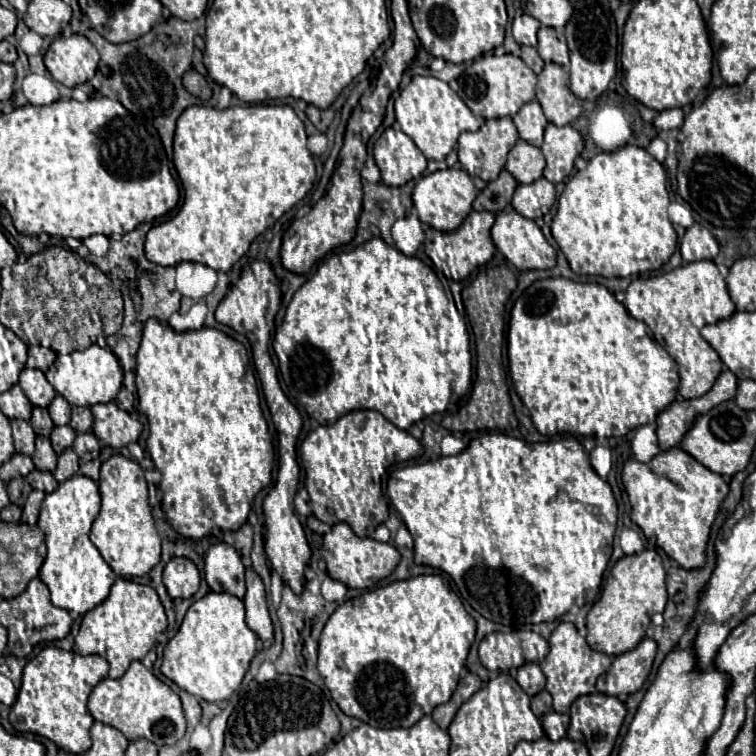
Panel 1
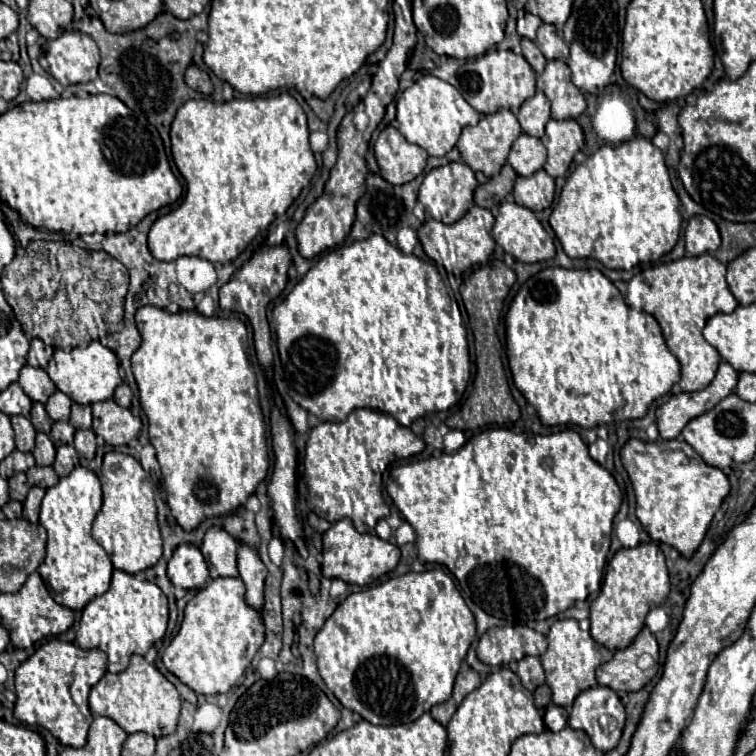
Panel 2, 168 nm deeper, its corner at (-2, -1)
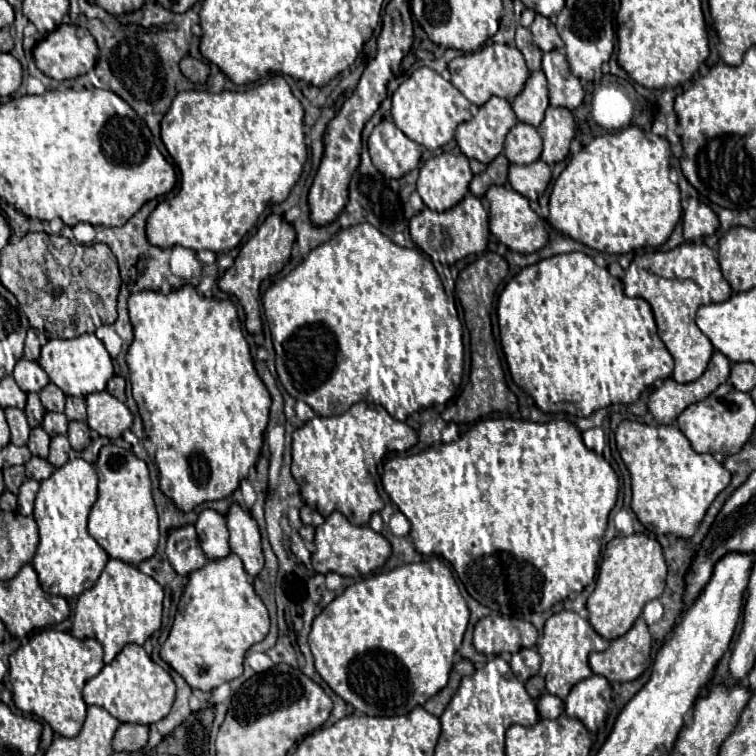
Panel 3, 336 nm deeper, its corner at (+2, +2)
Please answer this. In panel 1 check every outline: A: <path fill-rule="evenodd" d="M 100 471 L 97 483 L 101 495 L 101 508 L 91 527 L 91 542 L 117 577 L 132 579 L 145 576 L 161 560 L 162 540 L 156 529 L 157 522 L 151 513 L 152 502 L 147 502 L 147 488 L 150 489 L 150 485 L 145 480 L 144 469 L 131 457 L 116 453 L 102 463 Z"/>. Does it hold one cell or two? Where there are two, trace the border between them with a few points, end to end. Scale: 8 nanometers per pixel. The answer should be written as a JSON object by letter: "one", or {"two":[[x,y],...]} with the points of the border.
{"A":"one"}

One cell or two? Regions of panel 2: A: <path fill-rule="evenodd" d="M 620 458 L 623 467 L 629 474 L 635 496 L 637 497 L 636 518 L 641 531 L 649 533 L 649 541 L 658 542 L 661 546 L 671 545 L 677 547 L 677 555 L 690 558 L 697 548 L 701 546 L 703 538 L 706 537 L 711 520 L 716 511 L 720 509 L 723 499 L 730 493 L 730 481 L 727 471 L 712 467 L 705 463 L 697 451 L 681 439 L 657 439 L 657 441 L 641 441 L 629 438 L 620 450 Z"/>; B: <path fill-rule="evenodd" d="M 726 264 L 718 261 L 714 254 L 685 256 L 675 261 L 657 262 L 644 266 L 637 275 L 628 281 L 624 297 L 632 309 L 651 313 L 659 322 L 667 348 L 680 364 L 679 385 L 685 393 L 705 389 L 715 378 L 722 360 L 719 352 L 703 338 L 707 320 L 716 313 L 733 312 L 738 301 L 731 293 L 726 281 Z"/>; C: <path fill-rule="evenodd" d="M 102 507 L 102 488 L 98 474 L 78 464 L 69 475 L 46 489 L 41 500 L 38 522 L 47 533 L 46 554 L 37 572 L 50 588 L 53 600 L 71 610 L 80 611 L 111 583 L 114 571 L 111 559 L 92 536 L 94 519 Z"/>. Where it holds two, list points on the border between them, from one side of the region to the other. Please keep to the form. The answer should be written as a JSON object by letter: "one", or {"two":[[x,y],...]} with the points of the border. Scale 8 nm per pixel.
{"A":"one","B":"one","C":"one"}

